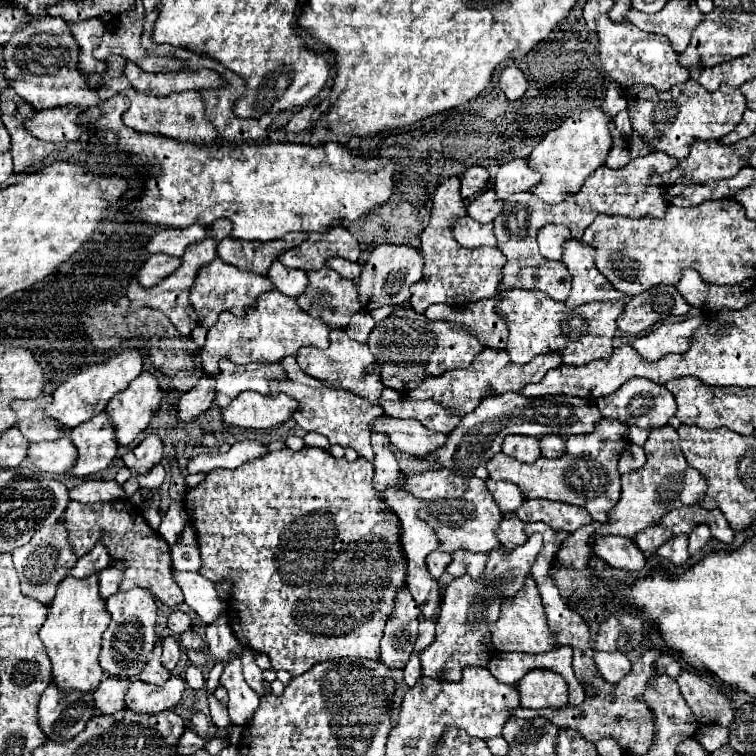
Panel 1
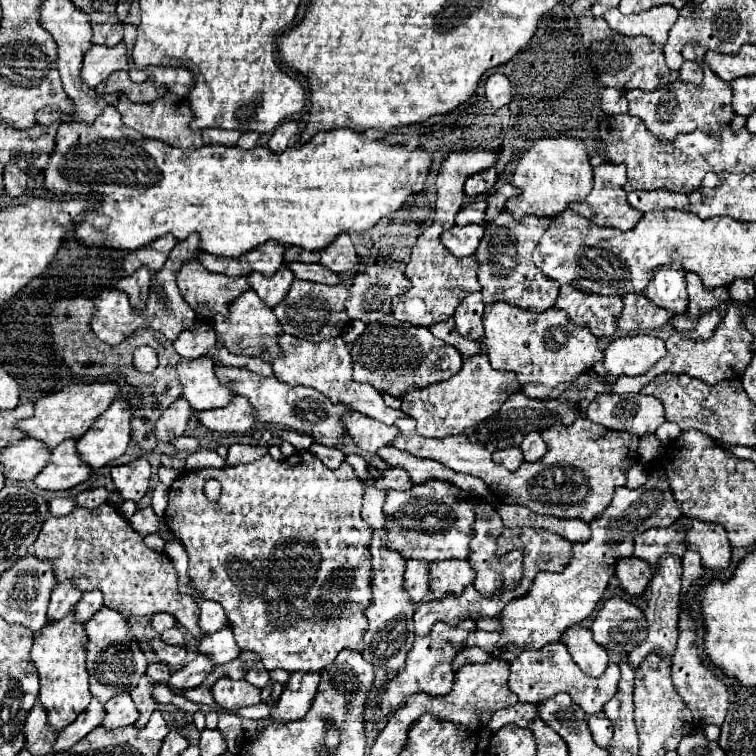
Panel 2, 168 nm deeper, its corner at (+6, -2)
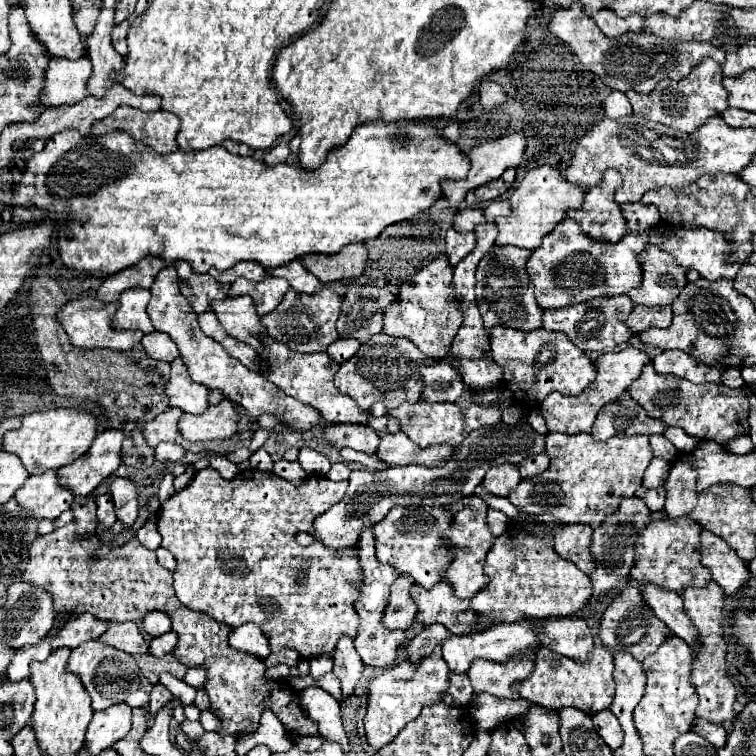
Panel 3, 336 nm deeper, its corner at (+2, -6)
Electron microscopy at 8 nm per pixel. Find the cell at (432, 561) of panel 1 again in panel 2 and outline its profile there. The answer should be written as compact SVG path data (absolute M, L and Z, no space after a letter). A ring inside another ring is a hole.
M408 560L406 562L406 572L404 572L404 588L410 592L412 602L422 602L428 596L430 590L430 580L428 580L430 564L420 562L420 560Z

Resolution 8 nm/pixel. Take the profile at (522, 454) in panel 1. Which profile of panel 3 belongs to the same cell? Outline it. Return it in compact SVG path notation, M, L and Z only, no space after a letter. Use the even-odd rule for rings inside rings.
M492 466L482 482L484 492L494 496L508 496L520 482L520 472L516 466Z

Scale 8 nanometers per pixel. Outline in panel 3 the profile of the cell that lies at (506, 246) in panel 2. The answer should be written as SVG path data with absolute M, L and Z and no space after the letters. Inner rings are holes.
M494 246L490 254L482 258L482 262L476 268L476 304L484 320L484 328L490 334L494 326L508 326L514 330L532 332L542 326L542 310L536 306L536 300L532 298L532 284L528 282L526 272L526 250L520 248L498 248Z

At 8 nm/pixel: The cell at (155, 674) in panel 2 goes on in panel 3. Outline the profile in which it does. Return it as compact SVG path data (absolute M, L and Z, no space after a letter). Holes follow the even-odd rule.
M160 682L154 684L152 692L150 692L150 702L148 702L148 714L156 716L168 702L172 700L172 694L168 688L164 688Z

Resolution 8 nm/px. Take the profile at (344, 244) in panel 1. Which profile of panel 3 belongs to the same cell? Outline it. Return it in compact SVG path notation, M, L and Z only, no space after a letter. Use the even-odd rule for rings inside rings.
M352 244L344 246L338 254L328 258L326 254L308 254L308 258L300 260L306 270L310 270L320 282L336 282L344 278L358 278L362 276L366 262L368 262L368 250L364 244Z

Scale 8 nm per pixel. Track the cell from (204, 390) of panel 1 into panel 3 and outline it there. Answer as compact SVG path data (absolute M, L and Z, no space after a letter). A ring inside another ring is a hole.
M168 408L144 426L142 432L144 432L144 438L146 438L150 448L154 448L158 442L176 442L176 440L180 440L180 434L176 434L176 422L180 420L180 414L184 414L184 412Z

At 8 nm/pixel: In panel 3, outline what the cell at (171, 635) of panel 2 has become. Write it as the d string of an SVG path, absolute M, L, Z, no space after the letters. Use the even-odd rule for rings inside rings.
M170 630L170 632L166 632L166 634L162 634L162 636L156 636L156 638L150 640L148 654L154 656L154 658L162 658L162 656L166 656L166 654L170 654L170 652L174 650L176 642L178 642L178 638L176 638L176 634Z

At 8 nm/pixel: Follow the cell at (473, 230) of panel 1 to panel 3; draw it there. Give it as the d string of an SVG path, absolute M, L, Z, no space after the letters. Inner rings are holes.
M450 230L446 234L446 256L448 256L448 262L452 266L456 266L464 256L468 256L472 252L474 242L476 242L474 232L460 234L456 230Z

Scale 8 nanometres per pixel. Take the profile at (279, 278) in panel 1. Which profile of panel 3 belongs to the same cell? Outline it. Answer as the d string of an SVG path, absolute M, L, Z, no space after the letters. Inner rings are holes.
M236 278L236 282L230 284L228 296L244 296L248 294L254 302L254 308L260 316L272 312L284 298L288 290L286 280L280 278L264 278L262 282L246 282L244 278Z

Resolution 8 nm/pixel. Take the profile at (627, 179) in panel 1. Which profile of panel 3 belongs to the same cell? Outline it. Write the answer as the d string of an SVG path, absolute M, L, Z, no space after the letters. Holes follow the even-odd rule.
M608 170L602 186L588 190L580 208L568 210L568 218L576 220L588 238L598 242L618 242L626 234L620 206L614 200L618 186L620 174L616 174L616 170Z

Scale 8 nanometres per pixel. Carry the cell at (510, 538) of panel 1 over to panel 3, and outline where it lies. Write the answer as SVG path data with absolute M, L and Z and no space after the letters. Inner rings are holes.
M464 496L464 498L460 498L460 502L446 506L446 510L452 512L452 524L448 530L444 530L440 534L440 540L444 546L452 546L456 550L456 556L444 570L442 580L454 588L454 594L458 598L470 600L476 592L480 592L480 590L484 590L484 586L488 586L488 576L484 574L484 558L494 542L494 536L490 534L488 524L486 524L488 506L478 496Z

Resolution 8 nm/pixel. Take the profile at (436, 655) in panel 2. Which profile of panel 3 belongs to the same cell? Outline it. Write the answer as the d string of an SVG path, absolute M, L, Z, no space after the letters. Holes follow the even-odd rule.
M434 650L434 654L424 658L420 666L400 662L384 670L380 676L376 676L368 686L368 708L364 716L364 730L368 744L374 750L380 750L388 742L392 742L410 720L420 716L422 706L426 706L428 702L440 702L440 694L444 692L444 686L448 686L448 672L450 670L440 650Z

